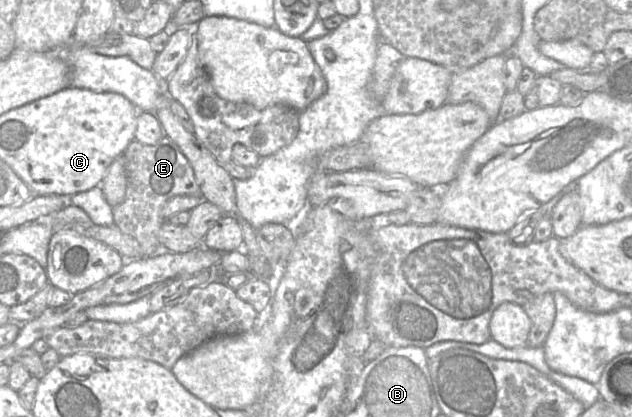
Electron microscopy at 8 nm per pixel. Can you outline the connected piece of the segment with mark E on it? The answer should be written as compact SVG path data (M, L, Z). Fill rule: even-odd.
M164 135L156 144L143 144L134 139L123 153L127 177L125 199L114 206L114 224L124 233L136 239L143 249L144 257L151 257L162 251L158 231L166 221L162 209L175 196L201 196L201 189L192 166L180 147Z

